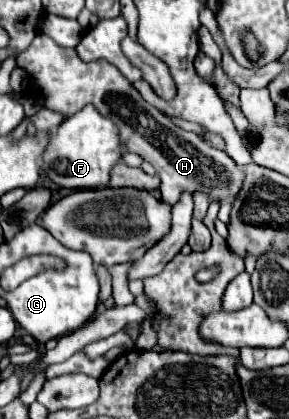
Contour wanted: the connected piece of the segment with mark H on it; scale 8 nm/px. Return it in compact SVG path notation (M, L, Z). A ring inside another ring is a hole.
M44 33L34 37L30 49L26 49L16 63L34 79L30 81L30 87L44 93L48 109L68 117L90 103L104 117L110 117L120 129L122 145L154 165L162 181L162 201L174 205L180 199L180 189L220 189L220 201L238 195L238 189L242 187L242 171L236 163L224 151L214 149L196 133L182 131L160 109L146 103L132 83L114 69L114 65L106 61L86 63L78 57L76 49L60 47Z

